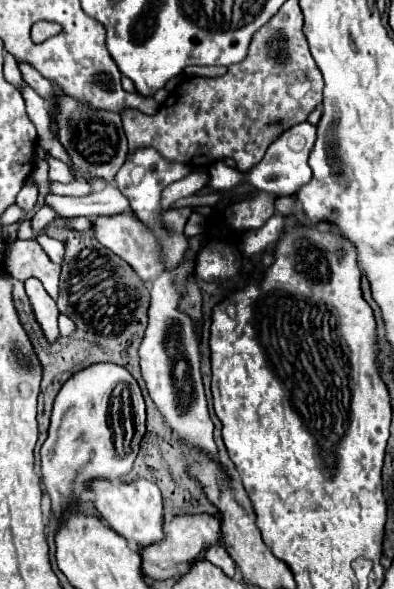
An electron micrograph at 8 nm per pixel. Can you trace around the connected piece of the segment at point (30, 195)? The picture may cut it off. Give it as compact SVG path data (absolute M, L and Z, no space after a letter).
M24 185L16 197L16 203L22 207L24 213L32 211L36 205L36 197L38 197L38 189L34 185Z

